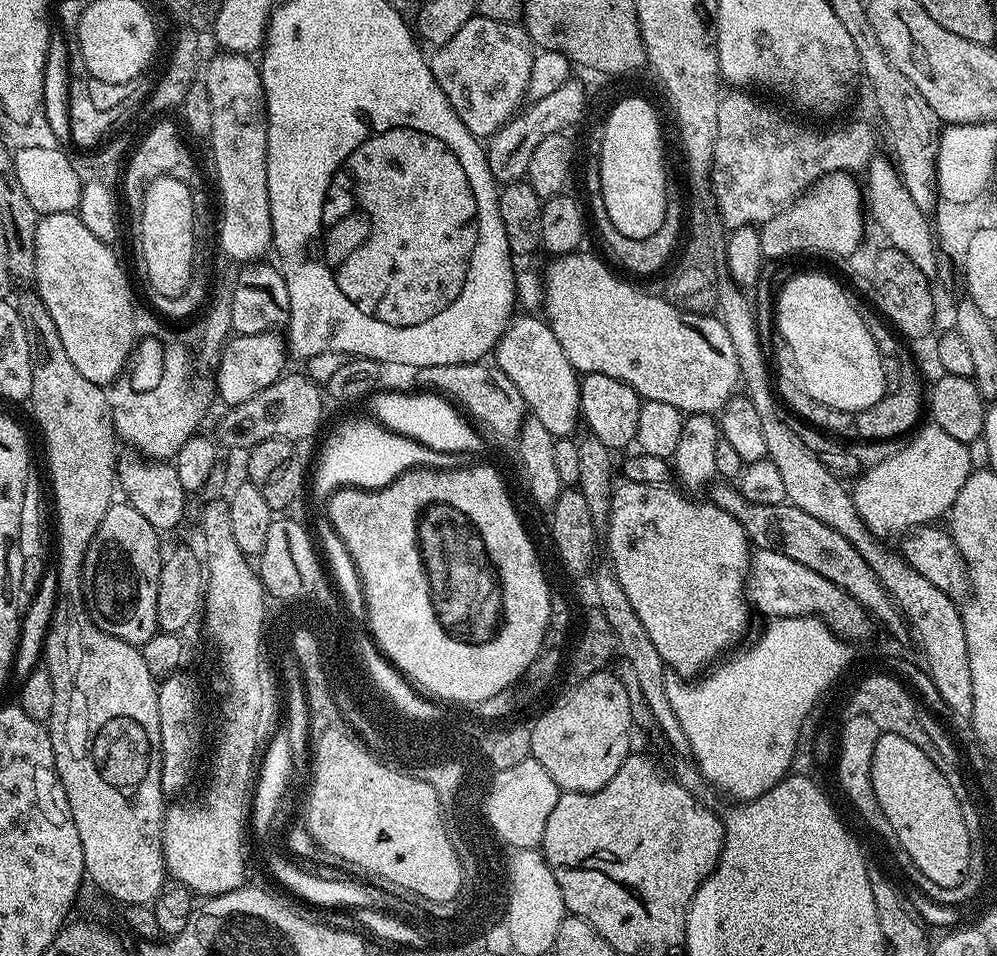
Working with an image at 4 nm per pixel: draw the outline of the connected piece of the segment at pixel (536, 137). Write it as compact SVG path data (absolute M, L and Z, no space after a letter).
M576 78L568 79L564 85L554 91L554 94L549 94L541 100L531 101L511 120L507 120L493 136L487 137L488 169L492 177L501 185L515 184L527 177L530 158L534 150L538 150L538 142L542 142L542 138L563 133L568 130L564 128L585 119L580 108L580 95L586 91L586 88L576 80Z

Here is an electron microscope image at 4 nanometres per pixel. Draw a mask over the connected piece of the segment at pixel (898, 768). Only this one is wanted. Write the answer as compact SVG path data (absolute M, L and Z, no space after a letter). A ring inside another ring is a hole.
M881 732L878 746L874 746L872 759L872 785L874 794L878 798L878 806L882 806L882 814L886 814L891 831L897 835L905 857L912 867L923 876L930 876L940 884L953 884L959 880L964 870L965 861L973 855L973 833L964 834L964 825L960 824L959 808L956 808L956 799L952 797L950 782L944 776L944 770L930 759L914 742L902 738L900 734Z

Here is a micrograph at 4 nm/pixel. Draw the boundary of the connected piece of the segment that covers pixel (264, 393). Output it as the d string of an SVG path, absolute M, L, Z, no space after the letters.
M285 374L266 386L266 390L258 390L254 398L246 398L246 402L231 405L225 411L228 413L220 420L219 443L240 444L244 440L243 447L250 449L260 442L279 440L281 436L301 437L311 441L320 428L326 396L321 385L311 388L311 385L305 384L306 379L307 375L304 374Z

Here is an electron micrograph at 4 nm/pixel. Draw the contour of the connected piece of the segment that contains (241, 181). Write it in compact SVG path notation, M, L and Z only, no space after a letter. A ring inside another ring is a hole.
M227 50L219 53L208 64L208 73L202 76L202 82L206 86L206 90L210 94L210 106L214 110L214 126L212 127L212 135L210 143L212 143L212 164L216 167L216 184L220 187L220 208L224 211L224 221L220 224L220 248L227 256L227 259L235 262L237 265L244 266L249 262L260 262L265 259L264 256L269 255L272 248L272 223L270 222L270 194L268 193L268 115L266 114L266 98L264 97L264 87L262 86L262 78L260 77L260 69L255 63L252 64L247 55L239 52L230 52Z

